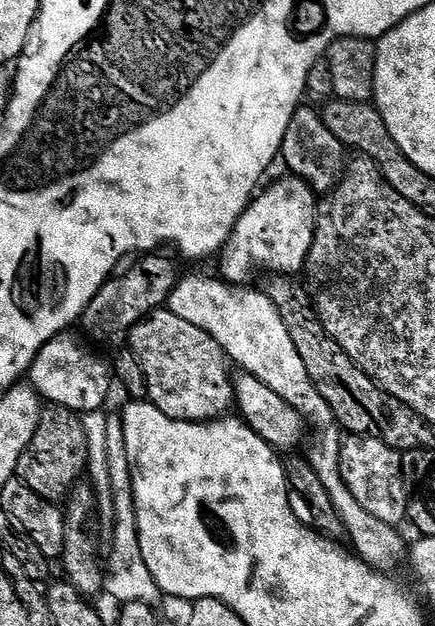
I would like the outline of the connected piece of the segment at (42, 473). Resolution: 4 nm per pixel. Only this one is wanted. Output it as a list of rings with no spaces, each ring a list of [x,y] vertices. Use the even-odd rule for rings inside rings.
[[[59,405],[44,408],[43,414],[39,416],[37,431],[19,460],[18,480],[25,482],[47,501],[58,502],[59,497],[66,498],[75,489],[80,480],[78,477],[83,477],[88,468],[87,441],[83,427],[84,422],[69,409],[62,409]]]

